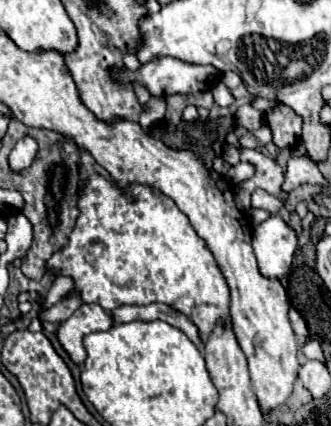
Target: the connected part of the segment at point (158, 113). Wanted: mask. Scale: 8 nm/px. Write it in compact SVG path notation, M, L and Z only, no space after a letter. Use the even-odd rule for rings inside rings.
M150 96L150 100L142 108L138 122L140 122L140 126L144 126L144 130L150 132L154 122L164 118L164 112L166 112L166 100L162 96Z

